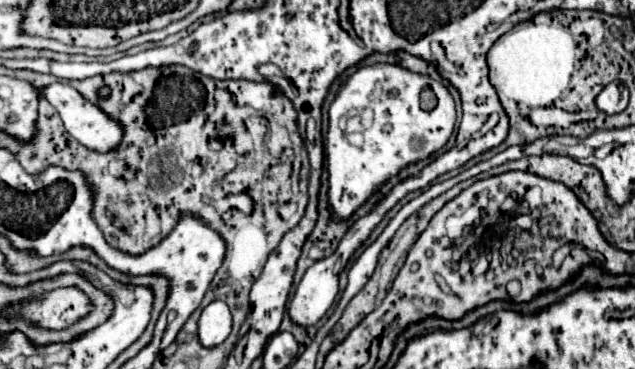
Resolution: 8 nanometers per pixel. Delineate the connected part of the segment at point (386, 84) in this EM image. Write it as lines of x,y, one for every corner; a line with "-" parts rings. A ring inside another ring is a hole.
390,62
356,70
342,82
330,106
326,160
330,174
328,198
334,208
334,218
348,218
384,180
398,174
400,168
440,150
452,136
454,124
456,104
452,94
428,74
418,74
-
424,88
434,92
436,106
432,110
422,106

